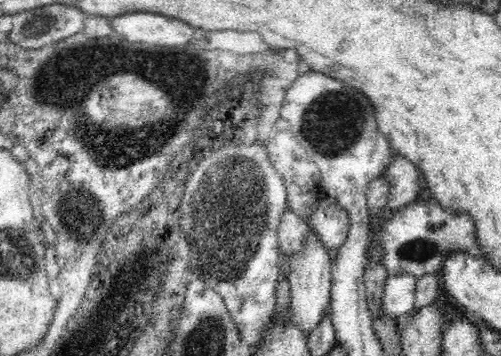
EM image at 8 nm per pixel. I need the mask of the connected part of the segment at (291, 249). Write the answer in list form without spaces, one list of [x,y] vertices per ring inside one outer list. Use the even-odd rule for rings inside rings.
[[[286,209],[278,231],[279,248],[281,252],[288,257],[296,253],[304,246],[309,235],[309,225],[291,209]]]

